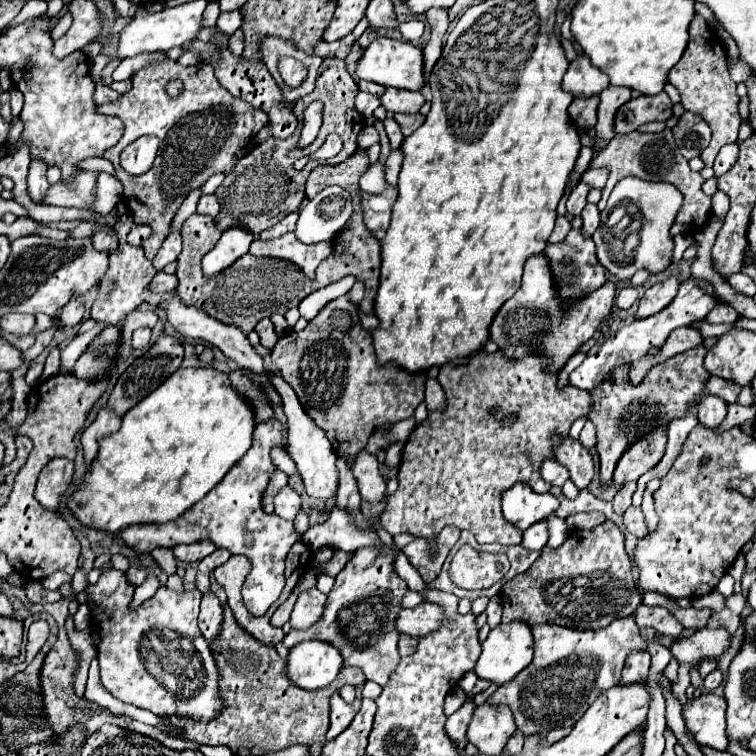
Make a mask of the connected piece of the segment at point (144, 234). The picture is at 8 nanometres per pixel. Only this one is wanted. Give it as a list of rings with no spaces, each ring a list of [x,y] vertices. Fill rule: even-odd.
[[[133,225],[133,229],[127,235],[129,245],[141,245],[151,237],[151,227],[149,225]]]

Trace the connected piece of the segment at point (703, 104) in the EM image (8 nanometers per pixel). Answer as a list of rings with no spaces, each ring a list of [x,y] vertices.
[[[695,15],[691,29],[689,29],[689,35],[691,35],[691,39],[689,39],[689,45],[687,45],[683,57],[669,71],[667,77],[669,77],[669,83],[679,89],[681,105],[685,107],[685,111],[697,113],[709,123],[709,127],[713,131],[713,139],[707,145],[707,149],[703,149],[701,159],[703,159],[705,167],[713,167],[713,161],[715,161],[719,149],[725,143],[737,141],[737,131],[741,125],[739,95],[735,91],[735,81],[729,77],[727,53],[725,53],[723,45],[719,43],[715,31],[705,25],[705,19],[701,15]]]

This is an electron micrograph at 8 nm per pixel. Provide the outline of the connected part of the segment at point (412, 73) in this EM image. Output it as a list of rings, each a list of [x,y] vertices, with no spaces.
[[[379,37],[379,39],[371,41],[371,45],[365,49],[365,55],[361,57],[361,61],[357,65],[357,77],[385,85],[385,87],[419,91],[425,85],[423,49],[409,41],[395,41],[395,39]]]

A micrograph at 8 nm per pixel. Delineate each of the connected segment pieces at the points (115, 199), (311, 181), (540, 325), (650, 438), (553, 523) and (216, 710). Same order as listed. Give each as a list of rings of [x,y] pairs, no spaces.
[[[101,173],[97,179],[97,201],[91,205],[97,213],[109,213],[123,199],[123,185],[117,177],[109,173]]]
[[[357,151],[345,163],[339,165],[319,165],[311,171],[307,179],[305,195],[313,199],[315,193],[319,193],[327,185],[341,185],[355,197],[355,201],[361,201],[359,179],[367,169],[369,169],[369,157],[365,155],[365,151]]]
[[[533,255],[525,263],[525,273],[519,291],[497,311],[489,327],[489,339],[497,343],[499,351],[507,359],[521,361],[529,355],[543,355],[549,361],[547,373],[559,373],[569,361],[569,357],[575,355],[579,347],[593,337],[601,321],[607,319],[615,305],[615,295],[617,283],[607,281],[603,287],[591,291],[589,295],[577,299],[561,299],[547,255]]]
[[[667,429],[647,433],[641,441],[629,447],[629,451],[625,451],[621,463],[617,463],[613,483],[621,487],[629,481],[637,481],[645,471],[653,469],[665,453],[665,443],[667,443]]]
[[[553,513],[553,515],[549,515],[545,521],[549,523],[549,543],[547,543],[547,547],[555,549],[555,547],[559,547],[559,545],[567,539],[569,527],[567,527],[567,525],[565,525],[565,521],[563,521],[563,519],[559,519],[555,513]]]
[[[117,569],[103,571],[95,585],[87,585],[91,623],[103,635],[97,653],[101,683],[117,699],[157,715],[177,715],[193,721],[217,719],[225,701],[219,691],[213,653],[197,627],[201,593],[197,589],[175,593],[159,587],[151,599],[129,611],[133,589],[125,573]]]

